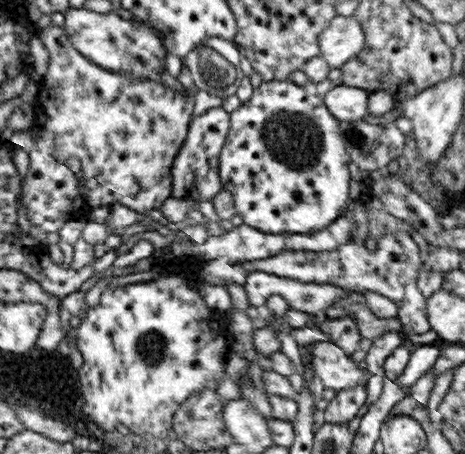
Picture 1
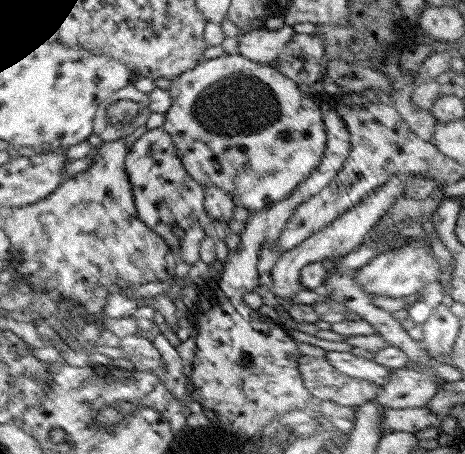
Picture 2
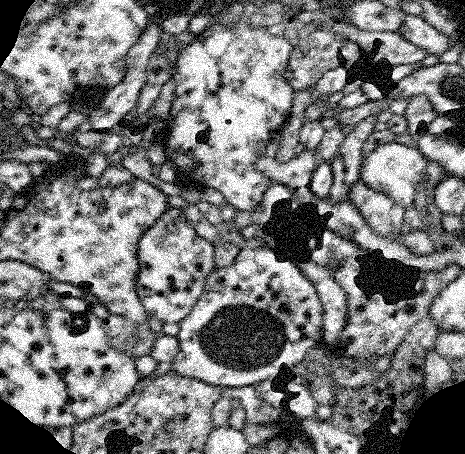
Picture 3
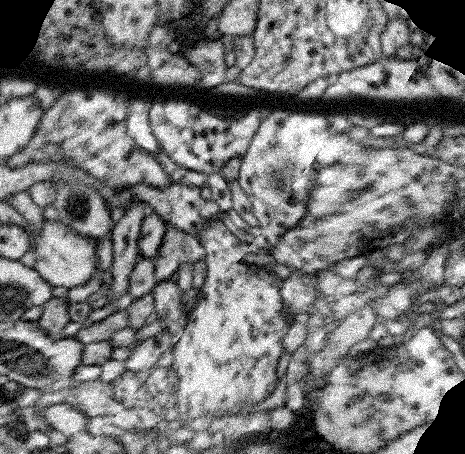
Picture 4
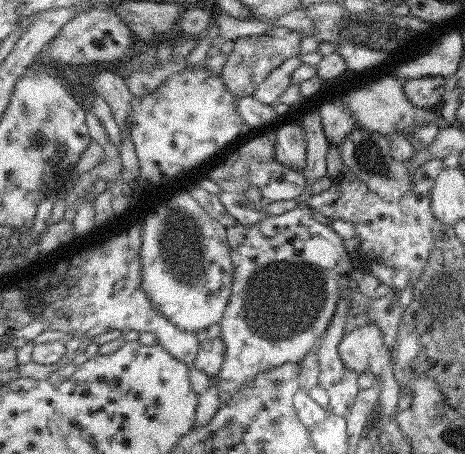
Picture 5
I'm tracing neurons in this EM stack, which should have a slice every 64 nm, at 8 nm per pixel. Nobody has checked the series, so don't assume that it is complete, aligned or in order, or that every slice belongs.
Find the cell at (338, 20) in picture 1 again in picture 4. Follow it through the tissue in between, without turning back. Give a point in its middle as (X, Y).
(238, 16)

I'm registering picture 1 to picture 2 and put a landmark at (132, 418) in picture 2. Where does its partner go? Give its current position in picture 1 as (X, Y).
(22, 301)

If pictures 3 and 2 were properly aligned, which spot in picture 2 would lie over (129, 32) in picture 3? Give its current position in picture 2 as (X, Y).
(158, 421)

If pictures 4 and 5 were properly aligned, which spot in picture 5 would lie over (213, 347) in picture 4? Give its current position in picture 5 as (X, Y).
(202, 130)

